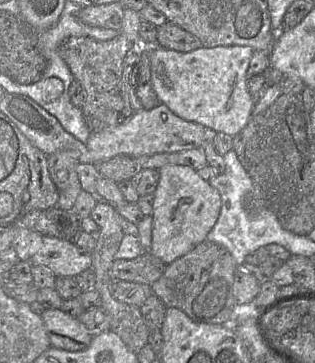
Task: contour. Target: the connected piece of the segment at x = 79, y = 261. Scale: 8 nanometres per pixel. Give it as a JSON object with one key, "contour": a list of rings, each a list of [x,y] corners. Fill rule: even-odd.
{"contour":[[[43,236],[42,245],[31,257],[32,264],[49,268],[57,277],[75,277],[92,268],[92,253],[75,243],[51,236]]]}

